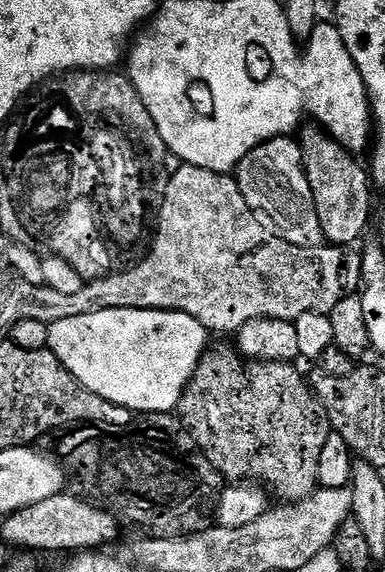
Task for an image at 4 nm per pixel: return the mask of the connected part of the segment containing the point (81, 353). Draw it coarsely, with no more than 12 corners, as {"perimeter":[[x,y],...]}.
{"perimeter":[[168,308],[52,321],[48,349],[87,390],[172,413],[207,350]]}

